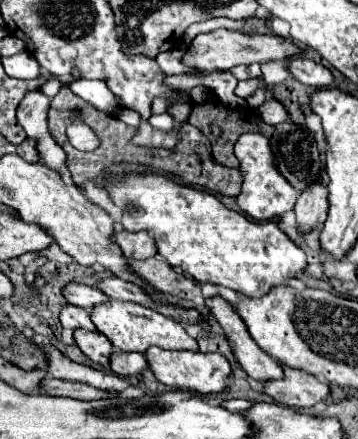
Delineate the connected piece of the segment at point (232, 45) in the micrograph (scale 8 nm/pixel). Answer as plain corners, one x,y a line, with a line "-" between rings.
218,29
206,35
198,35
190,49
184,55
184,63
196,67
200,73
210,73
210,71
228,71
234,65
250,65
250,63
266,63
266,61
276,61
276,59
290,59
294,55
300,55
304,49
288,39
282,39
278,35
268,35
268,33
242,33
242,31
228,31
228,29

